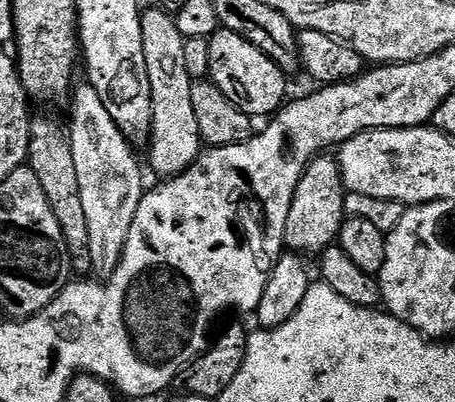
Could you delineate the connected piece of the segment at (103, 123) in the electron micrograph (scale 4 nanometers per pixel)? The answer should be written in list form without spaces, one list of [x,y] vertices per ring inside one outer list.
[[[82,83],[82,85],[75,84],[72,89],[72,98],[74,97],[74,114],[70,117],[70,129],[68,125],[68,136],[70,139],[70,150],[72,151],[72,163],[76,167],[76,183],[78,184],[78,191],[80,193],[80,204],[84,207],[84,219],[87,223],[86,231],[86,248],[85,252],[90,253],[90,265],[94,268],[93,276],[98,279],[105,279],[110,277],[114,273],[118,266],[118,260],[122,257],[122,252],[126,246],[126,240],[128,239],[128,227],[132,225],[132,219],[136,215],[136,207],[142,202],[142,195],[144,192],[144,186],[142,186],[142,173],[138,170],[138,161],[134,158],[132,147],[126,140],[126,137],[119,132],[114,120],[108,111],[104,107],[101,99],[96,95],[96,91],[89,85],[89,83]]]

